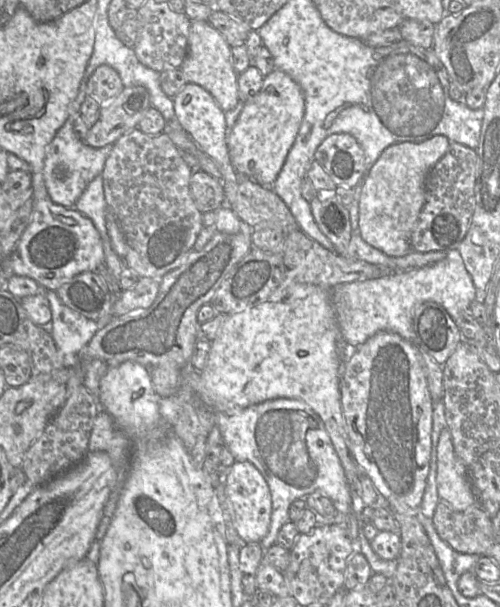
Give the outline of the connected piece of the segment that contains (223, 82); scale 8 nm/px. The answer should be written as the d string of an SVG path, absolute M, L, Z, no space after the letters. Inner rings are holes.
M191 20L188 45L188 55L180 67L187 83L195 83L207 90L224 112L233 109L240 99L238 96L239 74L233 66L232 47L207 21L196 20Z

